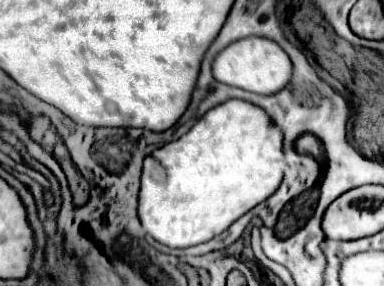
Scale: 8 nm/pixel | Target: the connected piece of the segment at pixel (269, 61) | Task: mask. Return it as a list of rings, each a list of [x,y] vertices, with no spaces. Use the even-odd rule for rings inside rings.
[[[251,36],[237,40],[229,44],[225,50],[221,50],[211,64],[211,70],[213,70],[213,78],[221,84],[235,86],[255,94],[275,94],[289,82],[291,64],[289,64],[289,56],[285,56],[285,52],[277,44],[259,36]]]

